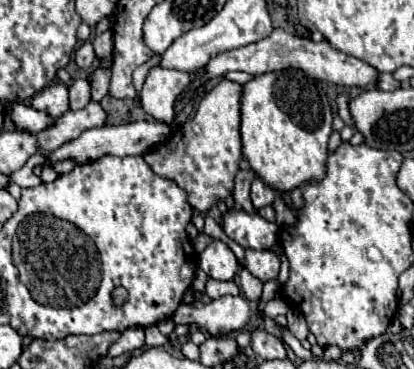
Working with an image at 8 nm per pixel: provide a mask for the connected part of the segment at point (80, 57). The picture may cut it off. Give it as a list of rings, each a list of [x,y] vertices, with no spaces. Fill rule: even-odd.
[[[84,41],[78,51],[74,53],[74,61],[80,69],[90,69],[96,61],[96,55],[94,55],[94,49],[92,49],[92,43],[90,41]]]

